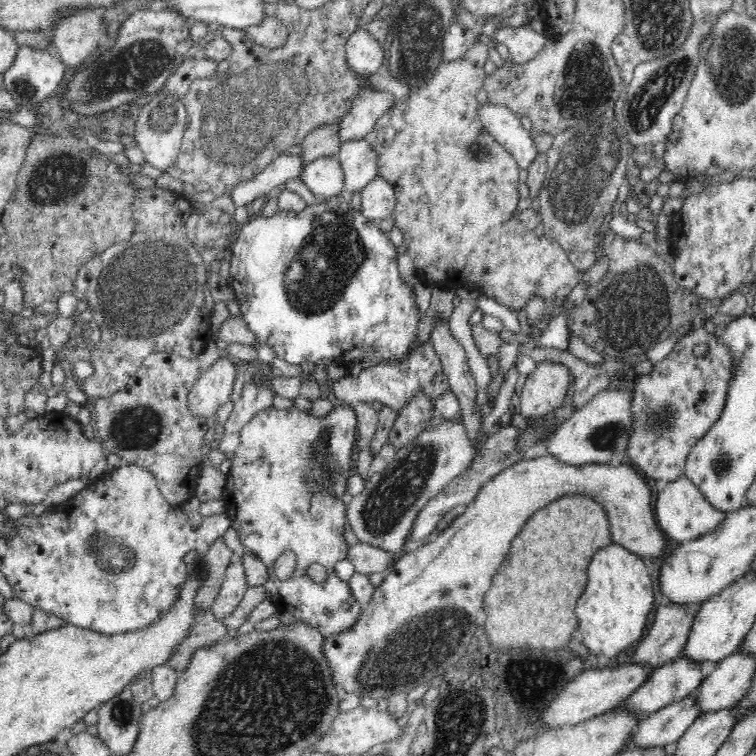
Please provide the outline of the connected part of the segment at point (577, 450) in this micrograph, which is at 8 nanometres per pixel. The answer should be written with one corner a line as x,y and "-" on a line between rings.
608,388
595,394
585,406
569,412
558,425
556,432
548,437
544,447
545,453
570,465
604,464
619,466
624,460
628,439
632,434
632,402
629,392
623,388
610,390

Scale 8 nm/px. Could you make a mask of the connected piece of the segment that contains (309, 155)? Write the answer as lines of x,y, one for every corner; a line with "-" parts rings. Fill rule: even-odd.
339,122
338,123
326,123
319,127
314,127
301,142
302,151
302,165
303,169
309,162
316,160
320,157
336,156
339,152
340,139

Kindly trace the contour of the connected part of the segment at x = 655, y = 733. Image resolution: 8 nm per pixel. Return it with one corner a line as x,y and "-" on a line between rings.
694,690
680,702
669,704
652,716
639,720
625,740
624,750
671,747
701,714
695,704
696,695
697,690

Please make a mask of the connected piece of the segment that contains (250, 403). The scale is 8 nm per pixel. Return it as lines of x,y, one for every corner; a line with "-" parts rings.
251,380
244,383
239,399
234,401
234,410
232,410
228,420
224,422
224,436
219,443
219,450
232,458
239,446
239,438
244,426
258,412
273,407
272,398
275,392
267,386
254,384

